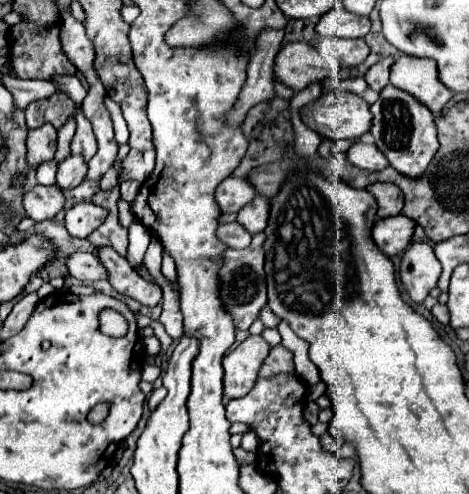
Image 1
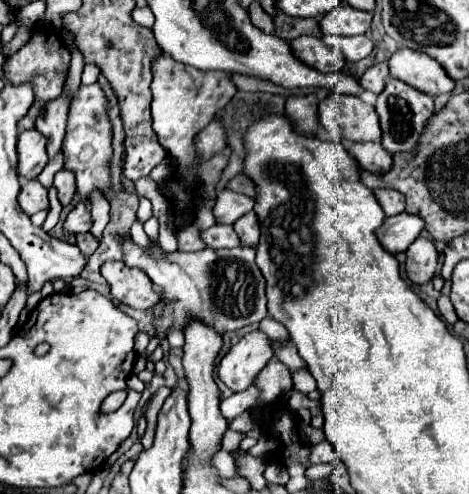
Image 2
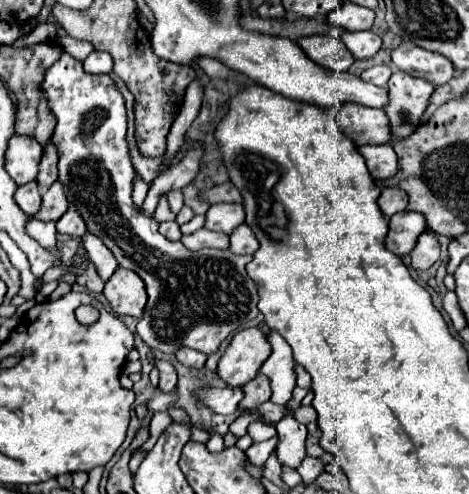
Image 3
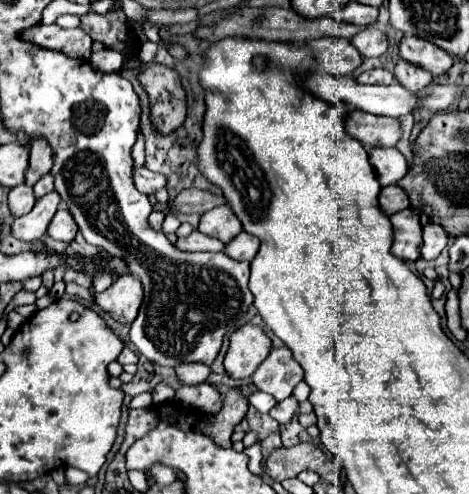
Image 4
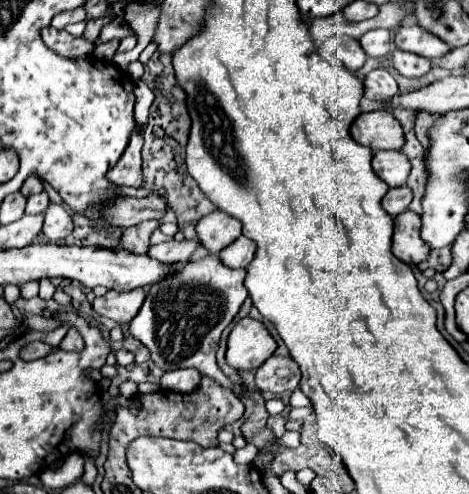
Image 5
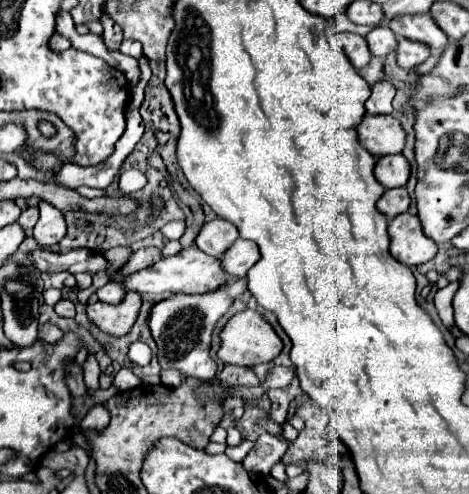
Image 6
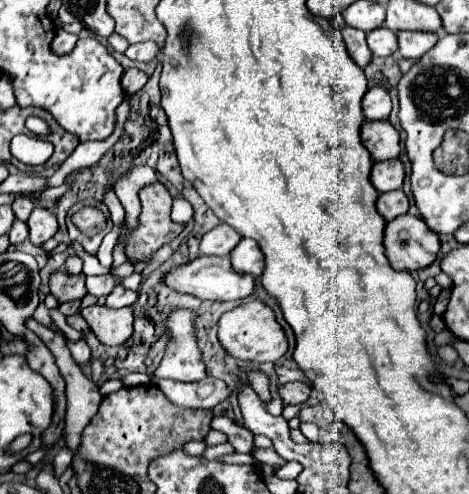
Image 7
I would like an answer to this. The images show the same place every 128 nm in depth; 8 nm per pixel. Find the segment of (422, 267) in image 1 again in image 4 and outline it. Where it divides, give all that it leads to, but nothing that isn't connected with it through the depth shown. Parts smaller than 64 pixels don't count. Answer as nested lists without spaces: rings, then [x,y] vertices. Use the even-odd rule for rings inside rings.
[[[434,222],[424,224],[422,236],[424,236],[424,248],[422,248],[424,260],[434,260],[448,244],[448,232],[444,230],[444,226],[434,224]]]

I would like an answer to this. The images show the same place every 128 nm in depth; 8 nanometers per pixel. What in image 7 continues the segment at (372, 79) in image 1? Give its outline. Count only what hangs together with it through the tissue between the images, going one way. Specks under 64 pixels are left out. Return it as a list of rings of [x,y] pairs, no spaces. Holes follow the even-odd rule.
[[[370,88],[362,98],[362,112],[368,120],[386,120],[392,110],[390,96],[384,88]]]

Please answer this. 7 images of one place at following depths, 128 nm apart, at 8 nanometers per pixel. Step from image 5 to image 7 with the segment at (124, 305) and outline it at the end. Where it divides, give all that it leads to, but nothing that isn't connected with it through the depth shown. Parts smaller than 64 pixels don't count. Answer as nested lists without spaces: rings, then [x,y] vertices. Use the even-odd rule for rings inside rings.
[[[94,304],[94,306],[82,308],[80,314],[88,322],[96,338],[106,346],[120,346],[132,336],[134,316],[130,306],[114,310],[102,304]]]

